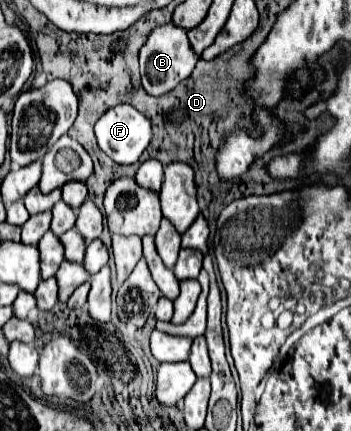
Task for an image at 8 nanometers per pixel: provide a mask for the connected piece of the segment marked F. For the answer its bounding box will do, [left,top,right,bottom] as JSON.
[95,103,153,165]

